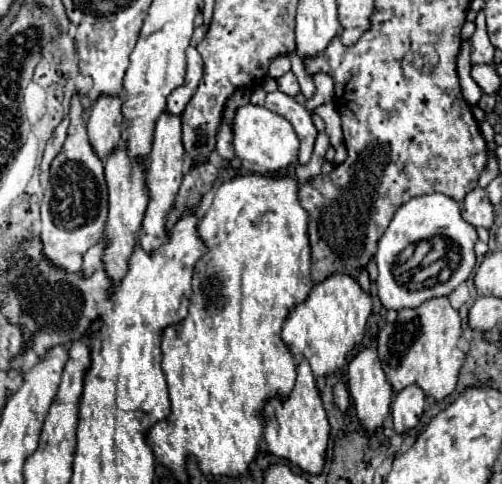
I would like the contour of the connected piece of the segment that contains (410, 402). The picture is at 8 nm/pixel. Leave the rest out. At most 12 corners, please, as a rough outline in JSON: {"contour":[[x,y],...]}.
{"contour":[[416,385],[392,401],[398,435],[408,433],[424,415],[426,397]]}

